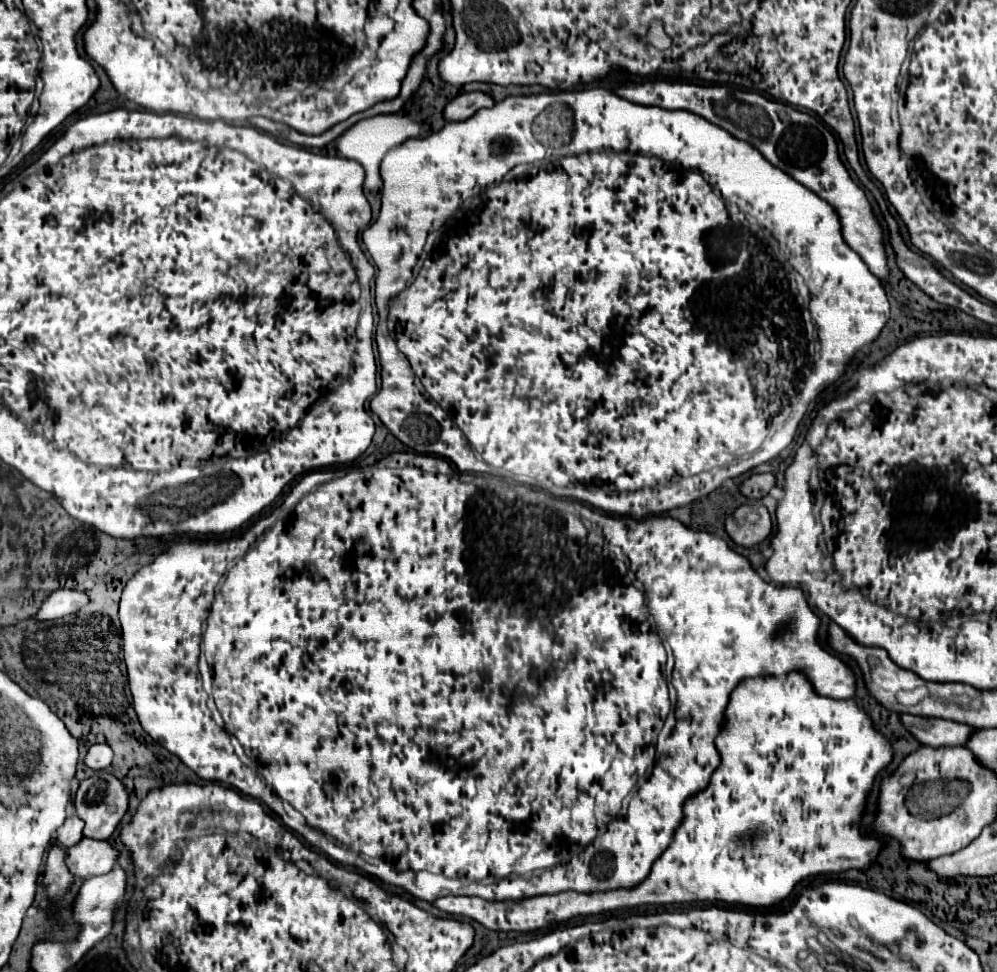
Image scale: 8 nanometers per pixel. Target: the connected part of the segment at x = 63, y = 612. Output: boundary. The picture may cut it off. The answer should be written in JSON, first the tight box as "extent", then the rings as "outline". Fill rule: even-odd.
{"extent":[32,590,88,620],"outline":[[[56,590],[52,592],[40,606],[38,614],[32,616],[34,620],[56,620],[64,618],[68,614],[78,612],[82,606],[88,604],[88,596],[84,592],[74,592],[74,590]]]}

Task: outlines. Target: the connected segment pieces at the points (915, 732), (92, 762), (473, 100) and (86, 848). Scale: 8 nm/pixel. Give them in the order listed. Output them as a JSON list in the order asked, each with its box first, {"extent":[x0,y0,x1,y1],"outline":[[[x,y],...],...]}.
[{"extent":[900,714,974,746],"outline":[[[900,714],[902,726],[926,746],[964,746],[968,736],[974,732],[972,726],[958,724],[942,718],[922,718],[912,714]]]},{"extent":[84,744,112,770],"outline":[[[94,744],[84,756],[84,766],[90,770],[104,770],[112,762],[112,750],[106,744]]]},{"extent":[444,92,494,122],"outline":[[[470,92],[470,94],[460,94],[454,100],[450,100],[444,108],[444,120],[446,122],[458,122],[458,120],[466,120],[472,114],[476,114],[476,110],[480,108],[488,108],[492,106],[494,100],[484,94],[484,92]]]},{"extent":[66,838,118,878],"outline":[[[82,838],[76,846],[66,848],[66,866],[74,878],[92,878],[108,874],[116,864],[118,852],[106,840]]]}]

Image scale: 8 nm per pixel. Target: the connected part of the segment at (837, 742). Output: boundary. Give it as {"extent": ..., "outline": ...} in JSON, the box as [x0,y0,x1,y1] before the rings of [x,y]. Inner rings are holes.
{"extent":[434,674,892,930],"outline":[[[792,674],[744,680],[734,690],[726,710],[728,722],[722,730],[724,734],[716,738],[716,748],[722,756],[720,768],[714,772],[708,788],[686,802],[686,818],[676,832],[676,842],[672,842],[672,846],[668,846],[668,850],[654,862],[648,878],[632,890],[596,894],[567,891],[532,896],[520,902],[488,902],[476,896],[446,896],[438,898],[434,906],[446,914],[468,916],[490,930],[538,930],[548,924],[550,916],[556,920],[568,920],[574,916],[600,914],[640,904],[720,900],[728,904],[772,906],[784,900],[792,888],[808,876],[868,868],[876,860],[882,842],[862,832],[860,818],[866,796],[874,784],[874,776],[892,762],[892,744],[874,730],[866,716],[854,718],[854,712],[850,712],[858,708],[854,700],[822,698],[812,690],[804,674]]]}

